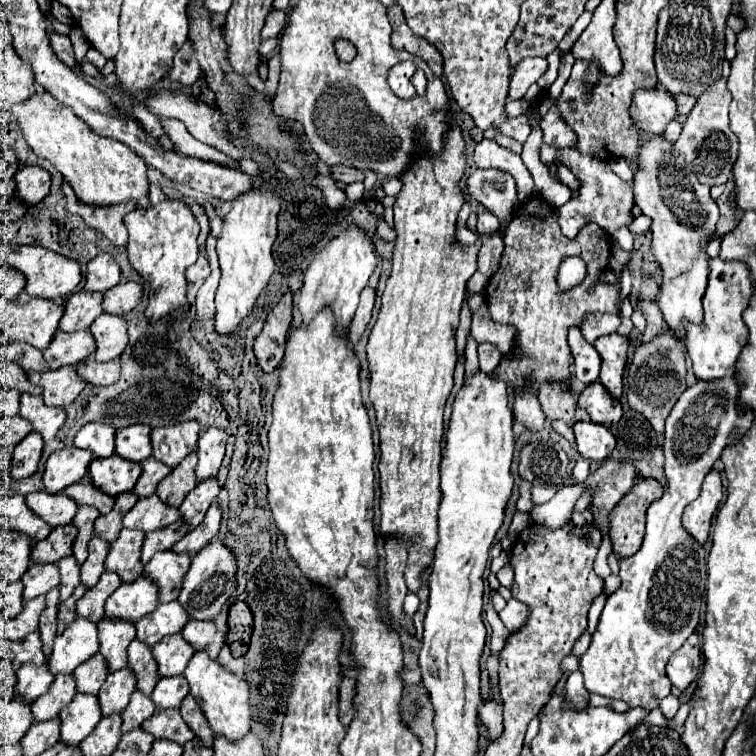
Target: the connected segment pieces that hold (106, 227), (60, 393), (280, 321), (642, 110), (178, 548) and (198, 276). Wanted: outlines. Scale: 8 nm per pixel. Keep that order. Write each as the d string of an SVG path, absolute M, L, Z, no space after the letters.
M62 180L62 192L66 196L70 212L80 214L90 228L102 232L114 246L118 246L118 248L126 246L128 234L126 234L123 218L124 214L128 214L130 210L137 207L134 200L124 201L120 206L110 206L108 210L92 210L92 206L80 206L80 202L76 202L70 184L64 182L64 180Z
M62 366L58 370L46 372L30 372L28 378L32 384L44 390L42 396L48 406L66 408L86 388L86 382L76 374L74 366Z
M284 294L270 312L262 332L254 342L254 354L264 372L272 372L280 364L284 356L286 332L290 328L290 322L292 322L292 294Z
M640 90L632 98L630 114L642 132L662 136L666 126L678 118L678 104L664 90Z
M212 504L210 510L206 512L204 522L198 528L190 530L180 542L176 542L176 546L172 546L172 552L190 554L190 556L198 554L216 536L218 528L220 528L220 518L222 518L220 508L216 504Z
M200 254L198 262L188 268L186 276L188 276L188 282L204 282L204 280L210 276L210 262L208 262L208 256L206 256L206 254Z

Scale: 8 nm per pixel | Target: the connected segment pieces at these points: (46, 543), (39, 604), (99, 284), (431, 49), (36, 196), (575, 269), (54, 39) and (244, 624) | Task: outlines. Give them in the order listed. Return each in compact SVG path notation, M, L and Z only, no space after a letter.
M72 524L56 526L46 540L34 544L32 562L46 564L46 562L58 562L60 558L70 556L74 538L76 538L76 528Z
M44 596L34 598L32 602L26 602L24 610L14 620L8 620L6 636L10 640L26 638L30 632L34 632L38 628L38 618L40 618L42 610L44 610Z
M102 252L88 262L84 284L86 292L106 292L116 284L120 284L120 268L110 254Z
M392 6L388 10L388 20L390 20L392 30L394 30L392 32L392 46L396 50L406 50L406 52L410 52L414 56L420 56L422 60L428 62L430 70L440 78L442 76L442 58L440 58L440 52L424 38L412 34L412 30L406 24L404 10L398 8L398 6Z
M24 166L16 172L16 194L26 204L38 204L50 192L50 174L40 166Z
M568 256L562 260L560 268L558 268L558 288L560 290L572 290L578 284L584 282L586 278L586 264L582 258L578 256Z
M50 34L50 46L56 52L56 56L66 62L70 68L76 68L76 58L74 58L74 48L68 36L60 36L60 34Z
M234 602L228 612L228 636L226 636L226 644L230 646L234 658L246 654L250 634L252 634L252 614L246 602Z

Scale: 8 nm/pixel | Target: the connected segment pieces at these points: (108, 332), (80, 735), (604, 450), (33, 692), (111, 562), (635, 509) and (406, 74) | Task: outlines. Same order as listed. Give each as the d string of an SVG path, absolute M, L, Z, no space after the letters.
M100 314L92 326L90 332L96 340L96 362L108 362L120 356L128 344L128 332L126 332L126 320L122 316L114 314Z
M76 694L74 700L58 714L60 718L60 742L66 746L78 746L96 724L102 720L96 696Z
M576 422L574 436L578 442L578 452L592 462L604 462L616 448L614 434L596 422Z
M46 664L44 666L20 666L18 672L18 682L16 682L16 696L24 698L24 702L32 704L38 696L46 694L50 684L54 682L52 674L48 674Z
M122 528L116 542L110 544L110 552L106 556L106 570L116 572L122 582L134 582L142 576L144 564L140 562L140 546L144 540L144 532Z
M638 478L618 506L610 512L610 540L620 558L640 550L648 506L662 494L662 484L654 478Z
M398 62L390 74L388 74L388 82L392 92L402 98L402 100L412 100L416 96L416 88L412 84L412 76L416 72L416 66L412 62Z

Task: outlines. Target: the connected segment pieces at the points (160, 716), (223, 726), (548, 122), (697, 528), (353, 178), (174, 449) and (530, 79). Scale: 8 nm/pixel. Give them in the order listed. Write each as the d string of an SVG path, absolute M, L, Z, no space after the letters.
M156 710L154 716L142 724L142 730L152 734L156 740L170 740L176 744L186 744L194 738L178 710Z
M196 652L184 670L190 684L190 694L198 700L204 716L216 736L224 736L230 742L244 738L250 730L250 704L248 704L248 684L244 678L224 670L206 652Z
M556 110L548 112L542 122L540 122L540 128L544 132L544 144L552 144L554 148L568 148L568 146L574 146L576 142L576 136L572 136L572 132L564 126L564 122L560 122L560 116L556 114Z
M714 468L706 474L700 496L692 504L688 504L688 508L684 510L684 516L682 516L684 528L694 538L698 538L698 542L702 542L702 544L708 540L712 518L718 510L720 500L722 500L722 482L720 482L718 470Z
M338 166L338 168L332 168L332 178L342 180L346 184L364 182L364 172L358 172L356 168L348 168L348 166Z
M184 422L152 430L152 456L162 464L176 468L188 454L194 452L200 434L198 422Z
M534 56L534 58L524 58L516 68L514 68L514 74L512 74L512 80L510 80L510 100L520 100L524 98L524 94L528 92L528 88L538 82L538 78L548 70L548 60L546 58L540 58L540 56Z

